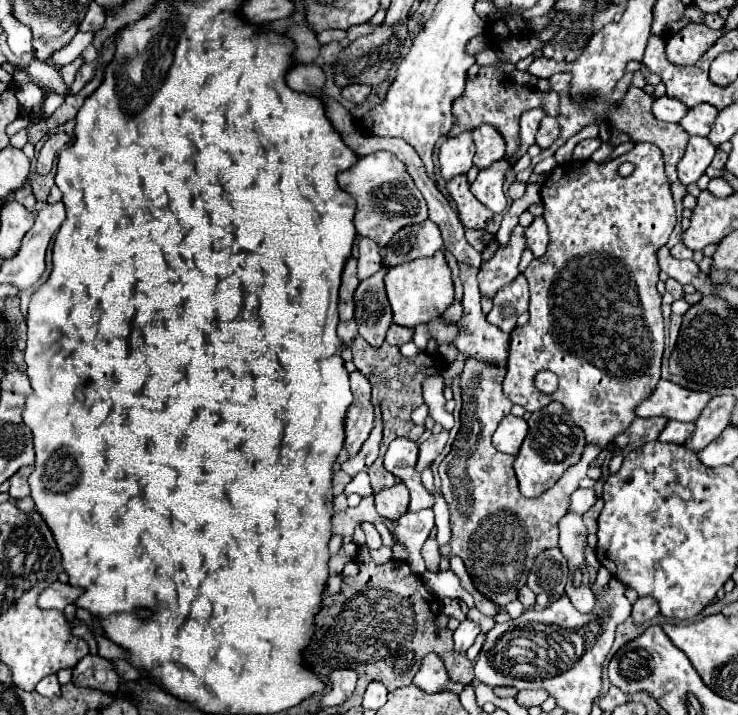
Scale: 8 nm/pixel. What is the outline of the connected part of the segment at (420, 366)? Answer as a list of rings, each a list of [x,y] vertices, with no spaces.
[[[356,337],[354,345],[352,345],[352,353],[354,353],[354,365],[368,375],[368,379],[372,381],[372,403],[376,407],[380,407],[382,411],[382,421],[384,421],[384,439],[382,439],[382,445],[380,445],[380,457],[374,461],[374,465],[368,469],[368,475],[370,475],[370,481],[372,481],[372,487],[374,487],[374,493],[380,491],[382,487],[390,487],[396,483],[394,475],[388,473],[382,465],[382,459],[384,459],[384,453],[386,453],[386,447],[390,445],[390,441],[394,441],[396,437],[404,435],[412,441],[416,441],[422,433],[424,433],[424,427],[416,427],[410,419],[410,413],[420,407],[424,403],[422,399],[422,381],[434,373],[444,373],[446,371],[446,363],[440,359],[436,359],[438,355],[428,355],[428,353],[418,353],[416,357],[404,357],[400,353],[398,347],[390,345],[390,343],[382,343],[380,347],[372,347],[370,343],[364,343],[362,337]]]

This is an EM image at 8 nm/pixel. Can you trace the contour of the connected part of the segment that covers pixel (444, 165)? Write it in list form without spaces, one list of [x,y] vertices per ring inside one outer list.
[[[464,131],[458,137],[446,137],[440,145],[440,173],[444,179],[452,179],[460,173],[468,173],[474,165],[472,159],[476,155],[476,145],[472,139],[472,131]]]

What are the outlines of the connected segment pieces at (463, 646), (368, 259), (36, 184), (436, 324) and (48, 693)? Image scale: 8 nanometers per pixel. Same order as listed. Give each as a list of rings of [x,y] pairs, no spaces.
[[[468,619],[462,621],[460,627],[454,631],[454,651],[466,651],[478,633],[480,633],[480,627],[476,623]]]
[[[360,237],[360,243],[358,243],[358,251],[360,251],[360,257],[358,257],[358,279],[368,279],[370,275],[374,275],[380,267],[382,267],[382,257],[378,253],[378,243],[368,239],[368,237]]]
[[[32,159],[32,173],[30,173],[30,187],[36,195],[36,201],[38,203],[46,203],[46,197],[54,185],[54,173],[48,173],[48,175],[38,175],[38,171],[34,169],[36,167],[36,161]]]
[[[442,315],[430,319],[426,323],[428,327],[428,333],[430,333],[430,339],[436,341],[436,345],[442,345],[442,343],[454,343],[454,339],[460,335],[460,327],[456,323],[448,323],[444,321]]]
[[[48,675],[44,677],[38,685],[36,685],[36,691],[48,699],[56,699],[60,697],[60,683],[58,683],[58,677],[56,675]]]

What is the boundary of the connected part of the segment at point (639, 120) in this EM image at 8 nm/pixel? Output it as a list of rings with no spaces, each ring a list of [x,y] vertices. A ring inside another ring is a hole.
[[[632,85],[632,87],[628,89],[626,99],[624,99],[618,107],[614,107],[614,109],[610,111],[610,125],[614,125],[614,127],[620,129],[620,131],[630,133],[630,137],[632,137],[634,141],[648,141],[648,143],[656,145],[656,147],[662,151],[662,155],[664,155],[666,173],[668,173],[668,179],[670,179],[670,183],[672,183],[672,181],[678,179],[676,165],[678,165],[678,161],[680,161],[682,155],[684,155],[684,149],[686,149],[686,145],[688,145],[690,135],[682,129],[680,123],[666,123],[666,121],[656,119],[654,113],[652,113],[652,103],[654,103],[654,97],[652,97],[652,95],[648,95],[644,89],[638,89],[638,87]]]

